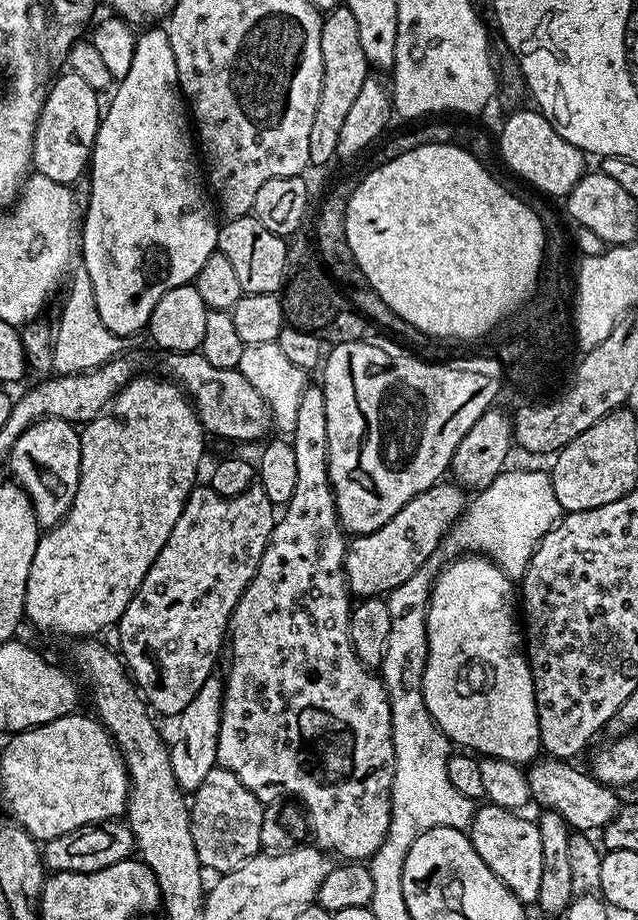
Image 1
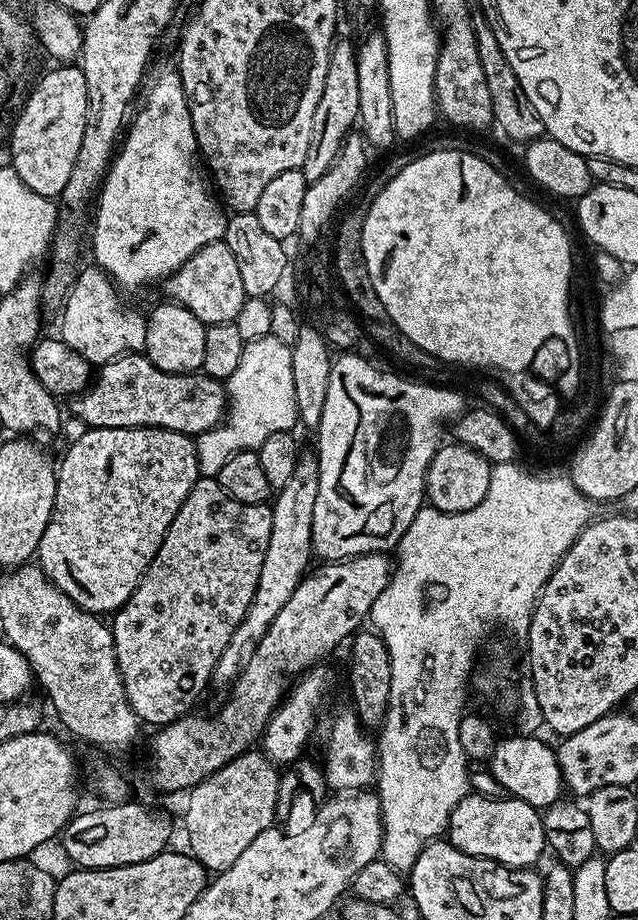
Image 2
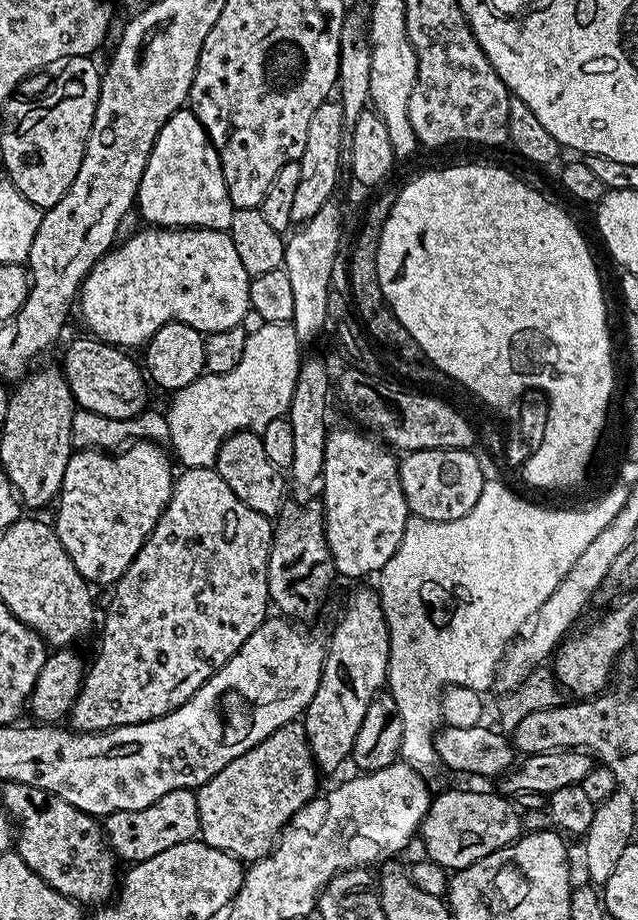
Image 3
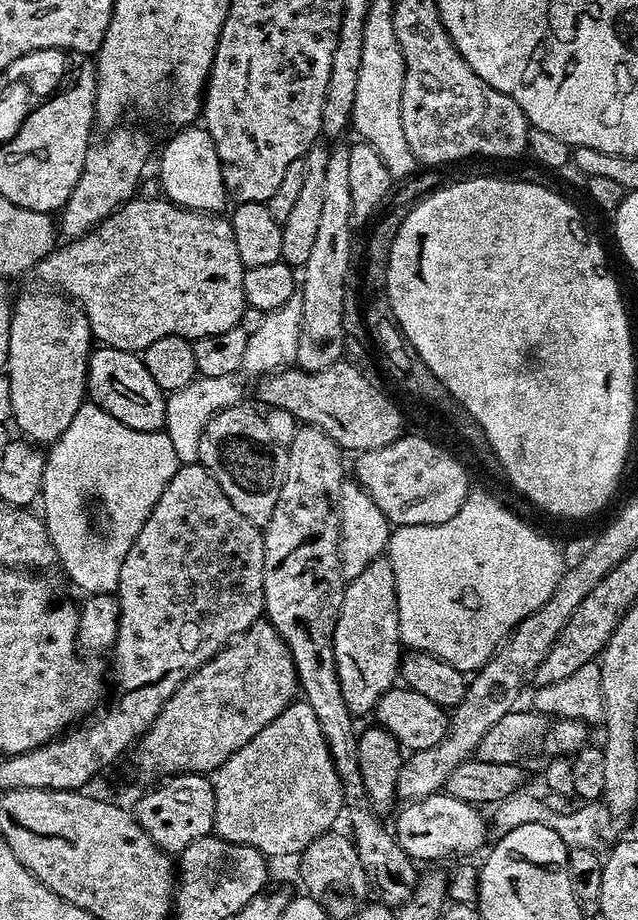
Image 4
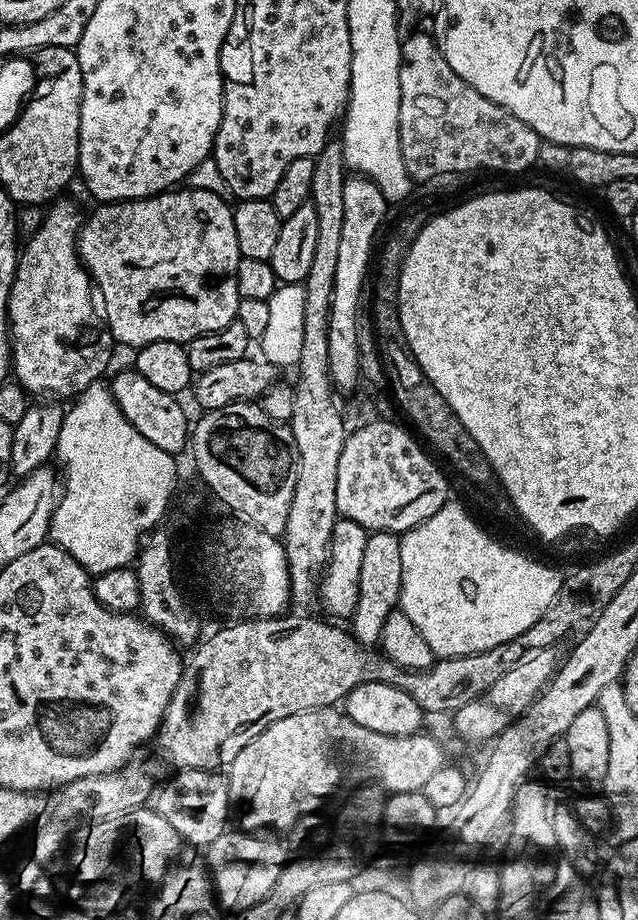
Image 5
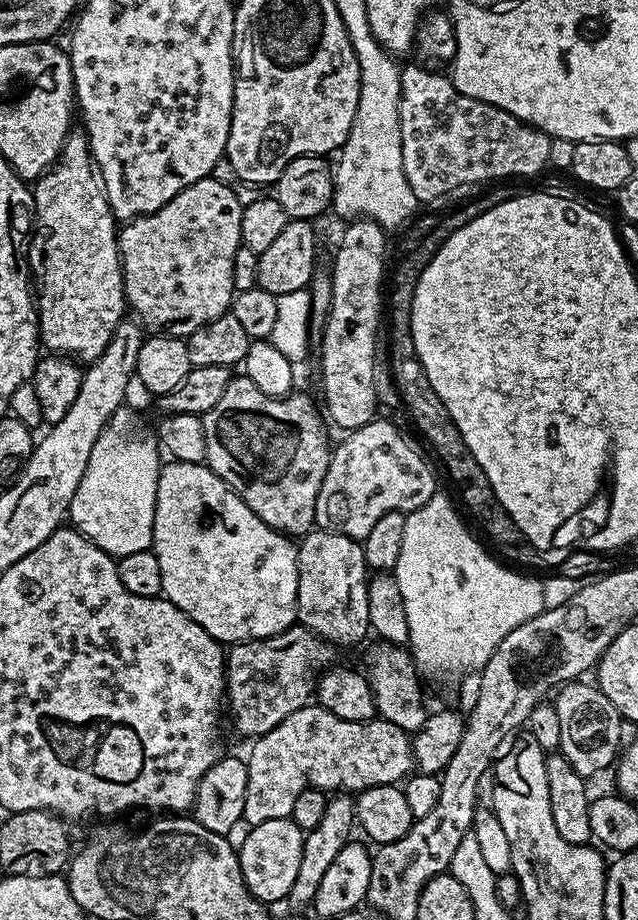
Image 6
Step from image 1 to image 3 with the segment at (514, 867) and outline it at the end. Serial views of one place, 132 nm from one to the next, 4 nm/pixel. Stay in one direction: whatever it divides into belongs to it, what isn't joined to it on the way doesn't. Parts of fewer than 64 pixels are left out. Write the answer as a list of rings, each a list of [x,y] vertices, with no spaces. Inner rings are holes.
[[[444,792],[433,799],[418,833],[419,839],[424,839],[427,859],[441,864],[445,870],[459,870],[520,839],[522,816],[517,805],[507,795],[493,792]]]

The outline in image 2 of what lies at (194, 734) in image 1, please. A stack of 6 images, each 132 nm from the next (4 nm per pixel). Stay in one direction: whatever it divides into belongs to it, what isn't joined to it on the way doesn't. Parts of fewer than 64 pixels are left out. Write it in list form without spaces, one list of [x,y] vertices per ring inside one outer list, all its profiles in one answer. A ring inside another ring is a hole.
[[[301,451],[298,462],[294,466],[294,475],[286,482],[286,486],[282,486],[275,493],[270,504],[272,510],[270,546],[266,546],[266,558],[262,558],[262,574],[258,574],[258,590],[254,590],[254,598],[250,610],[246,610],[246,618],[242,618],[226,650],[222,650],[222,658],[218,658],[216,669],[212,672],[213,685],[231,685],[236,675],[244,669],[250,654],[254,654],[262,634],[266,634],[270,622],[274,622],[278,610],[282,610],[282,606],[290,602],[290,594],[298,590],[301,580],[309,571],[313,563],[311,560],[314,560],[312,527],[314,526],[314,501],[318,499],[319,473],[315,451]]]

